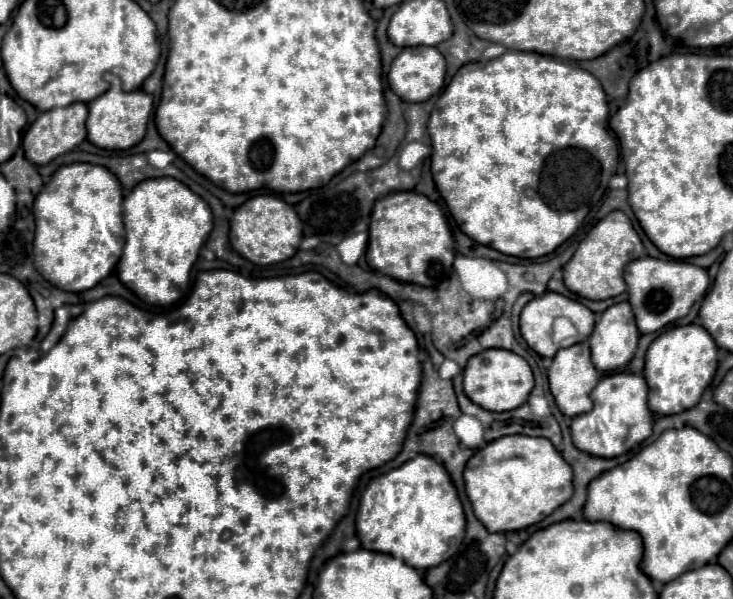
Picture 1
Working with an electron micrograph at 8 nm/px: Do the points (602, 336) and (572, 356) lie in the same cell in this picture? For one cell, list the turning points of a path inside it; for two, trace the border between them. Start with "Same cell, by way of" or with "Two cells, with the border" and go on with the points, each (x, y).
Two cells, with the border (587, 341), (590, 347), (590, 354), (593, 365), (597, 368), (597, 371), (600, 371), (603, 375)

